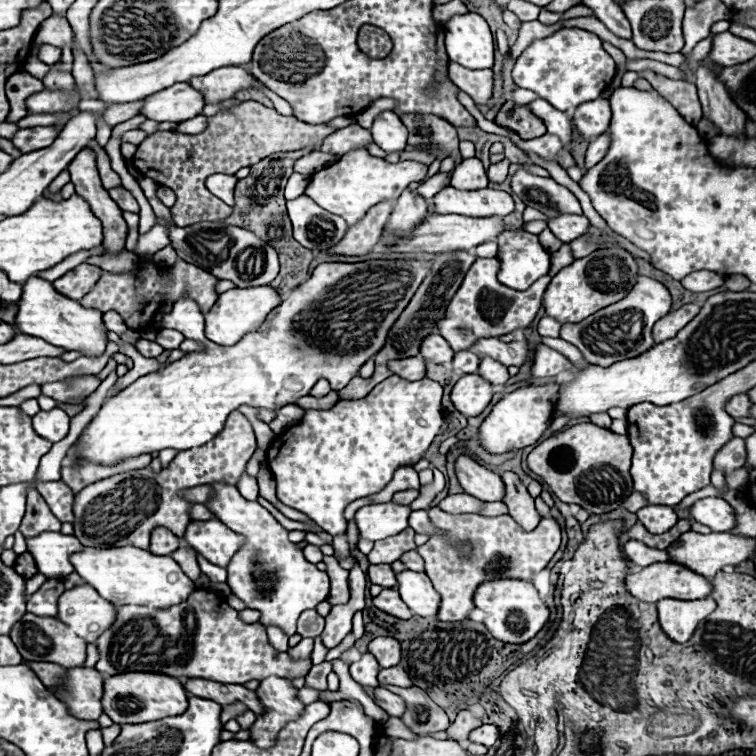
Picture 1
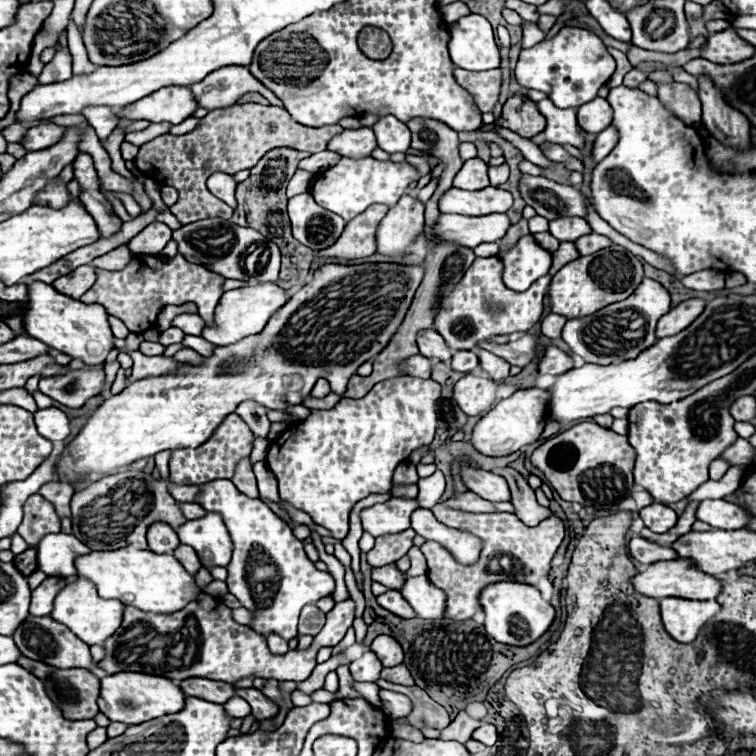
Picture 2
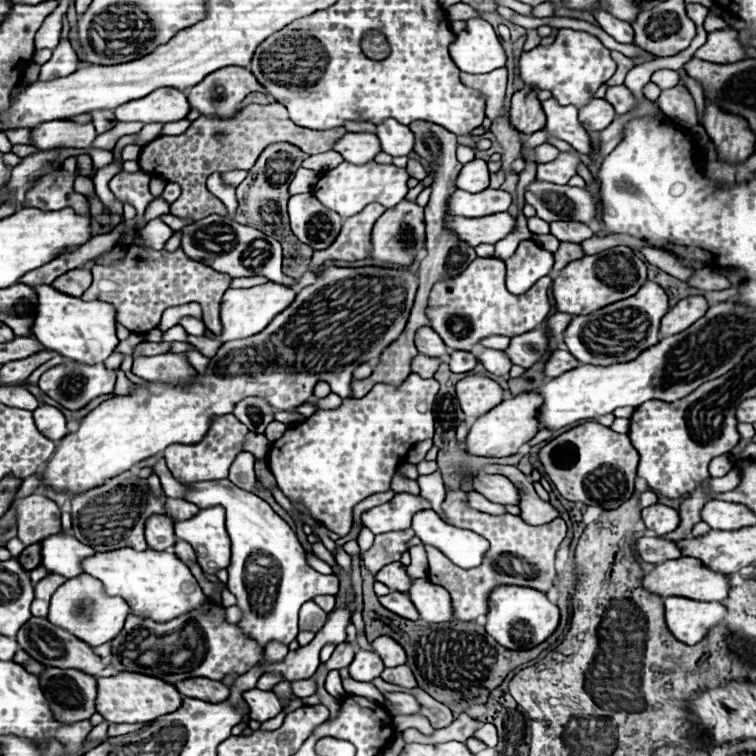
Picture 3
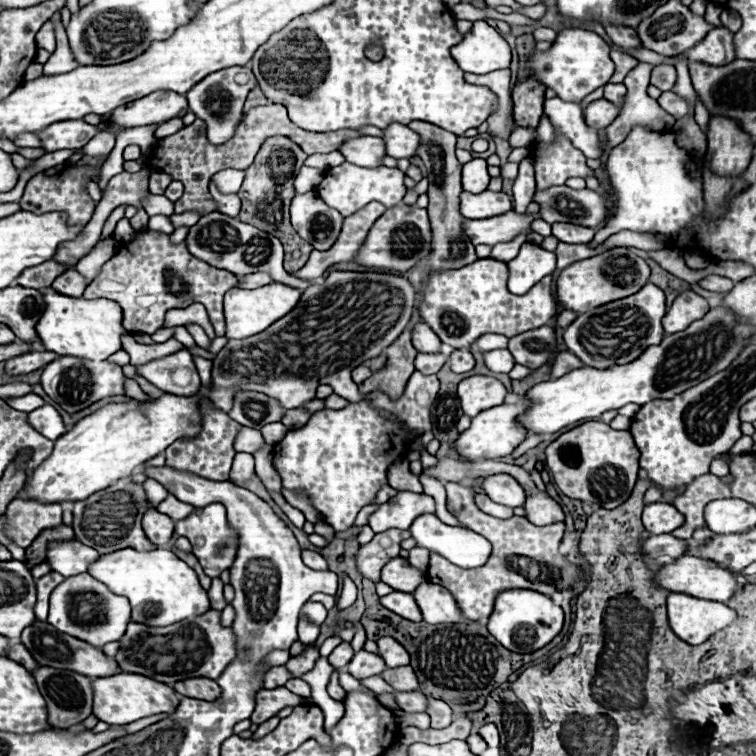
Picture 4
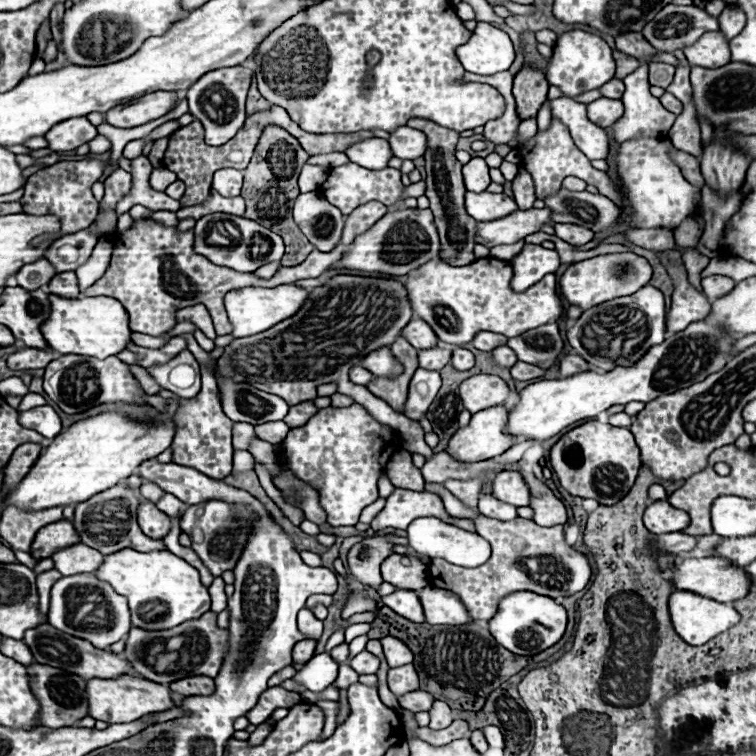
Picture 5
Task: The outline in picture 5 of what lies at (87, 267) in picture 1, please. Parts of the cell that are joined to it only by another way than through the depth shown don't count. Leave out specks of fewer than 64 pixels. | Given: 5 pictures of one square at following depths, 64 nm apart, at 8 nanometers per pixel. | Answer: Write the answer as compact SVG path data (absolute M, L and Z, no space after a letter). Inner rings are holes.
M64 272L64 274L56 274L50 284L48 284L50 292L62 298L78 298L80 288L78 288L78 278L74 272Z

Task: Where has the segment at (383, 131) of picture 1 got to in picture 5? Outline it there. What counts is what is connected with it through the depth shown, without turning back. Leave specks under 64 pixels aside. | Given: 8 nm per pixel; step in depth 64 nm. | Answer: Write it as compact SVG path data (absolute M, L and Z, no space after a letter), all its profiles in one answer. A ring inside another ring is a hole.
M398 126L394 132L390 132L388 142L390 142L392 154L402 160L420 158L426 150L426 136L420 130L414 130L408 126Z

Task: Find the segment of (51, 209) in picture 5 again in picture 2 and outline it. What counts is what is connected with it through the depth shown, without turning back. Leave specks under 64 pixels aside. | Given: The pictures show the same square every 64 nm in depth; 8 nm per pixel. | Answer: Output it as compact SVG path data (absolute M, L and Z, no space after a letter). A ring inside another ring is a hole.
M54 180L50 182L50 186L46 186L44 190L40 190L40 194L36 194L34 204L48 204L52 208L62 208L66 206L70 200L78 200L74 196L68 194L66 184L56 184Z

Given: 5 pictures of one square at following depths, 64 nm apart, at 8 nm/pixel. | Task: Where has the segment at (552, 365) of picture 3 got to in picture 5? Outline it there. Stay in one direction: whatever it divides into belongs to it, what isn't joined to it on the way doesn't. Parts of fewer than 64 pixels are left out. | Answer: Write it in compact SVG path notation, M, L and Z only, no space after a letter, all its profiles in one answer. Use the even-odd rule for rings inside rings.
M562 356L560 362L558 362L558 372L560 376L572 376L576 372L586 372L586 370L592 370L592 366L588 366L588 362L584 362L580 356Z

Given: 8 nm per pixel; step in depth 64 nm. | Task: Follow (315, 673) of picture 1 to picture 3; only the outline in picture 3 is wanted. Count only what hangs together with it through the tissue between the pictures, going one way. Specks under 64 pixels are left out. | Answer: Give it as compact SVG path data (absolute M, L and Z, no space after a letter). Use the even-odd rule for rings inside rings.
M340 644L340 646L336 646L334 654L330 656L330 660L324 662L322 666L324 666L324 670L340 670L340 668L350 666L352 658L354 658L352 646L350 644ZM304 680L304 682L292 682L292 692L300 698L312 696L316 692L316 682L314 680Z

